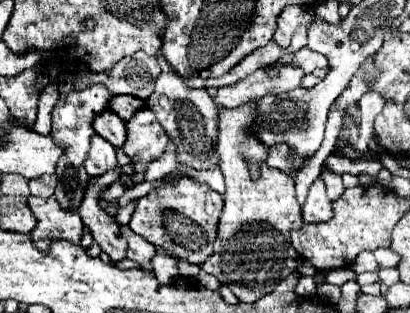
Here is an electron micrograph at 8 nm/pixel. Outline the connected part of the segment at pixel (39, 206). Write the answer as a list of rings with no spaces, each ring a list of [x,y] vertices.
[[[29,196],[27,204],[37,218],[37,226],[31,236],[35,240],[71,240],[79,242],[83,234],[83,222],[75,210],[63,208],[55,196],[39,198]]]

